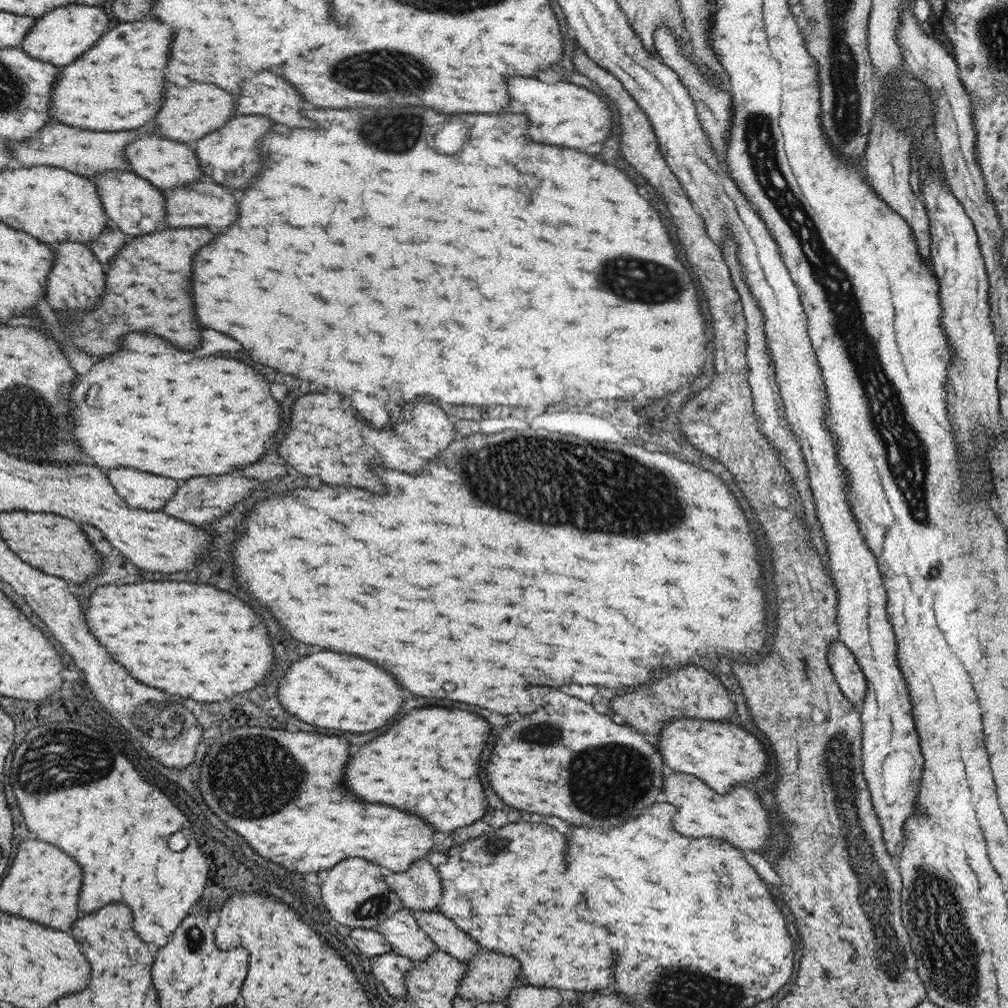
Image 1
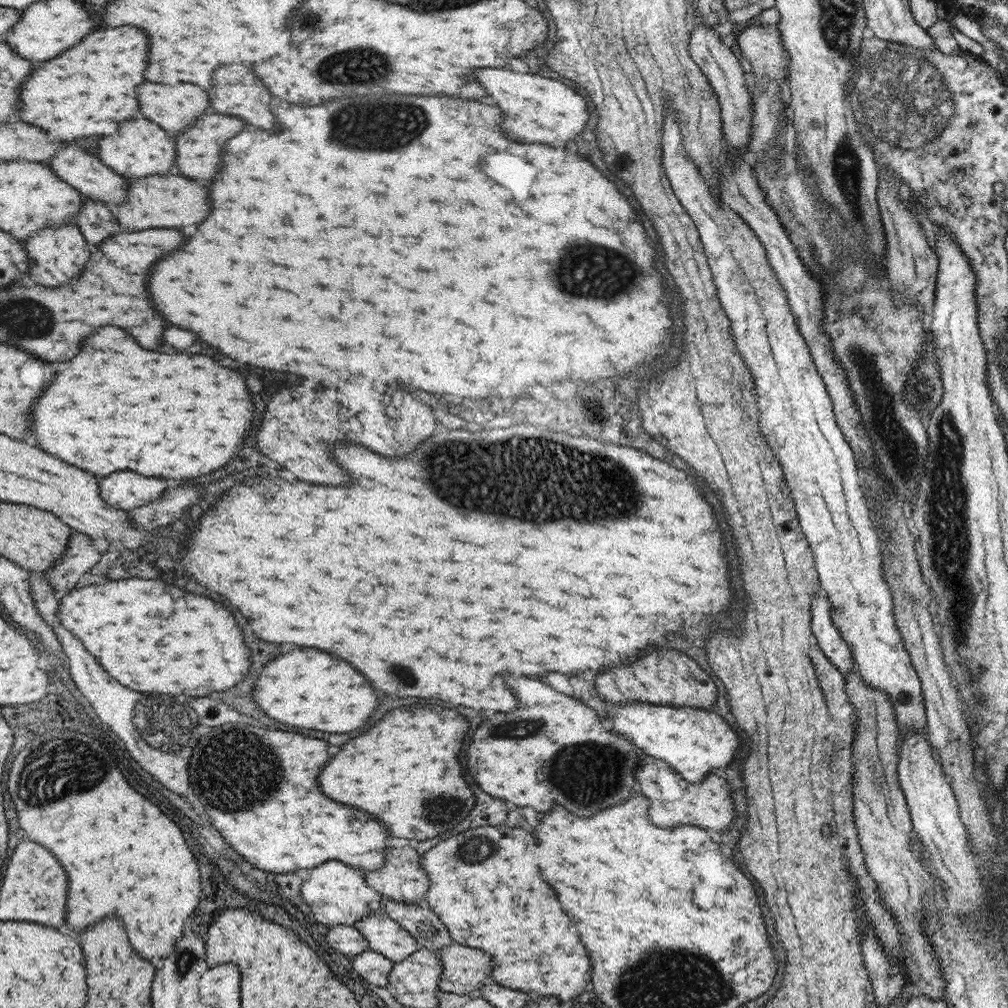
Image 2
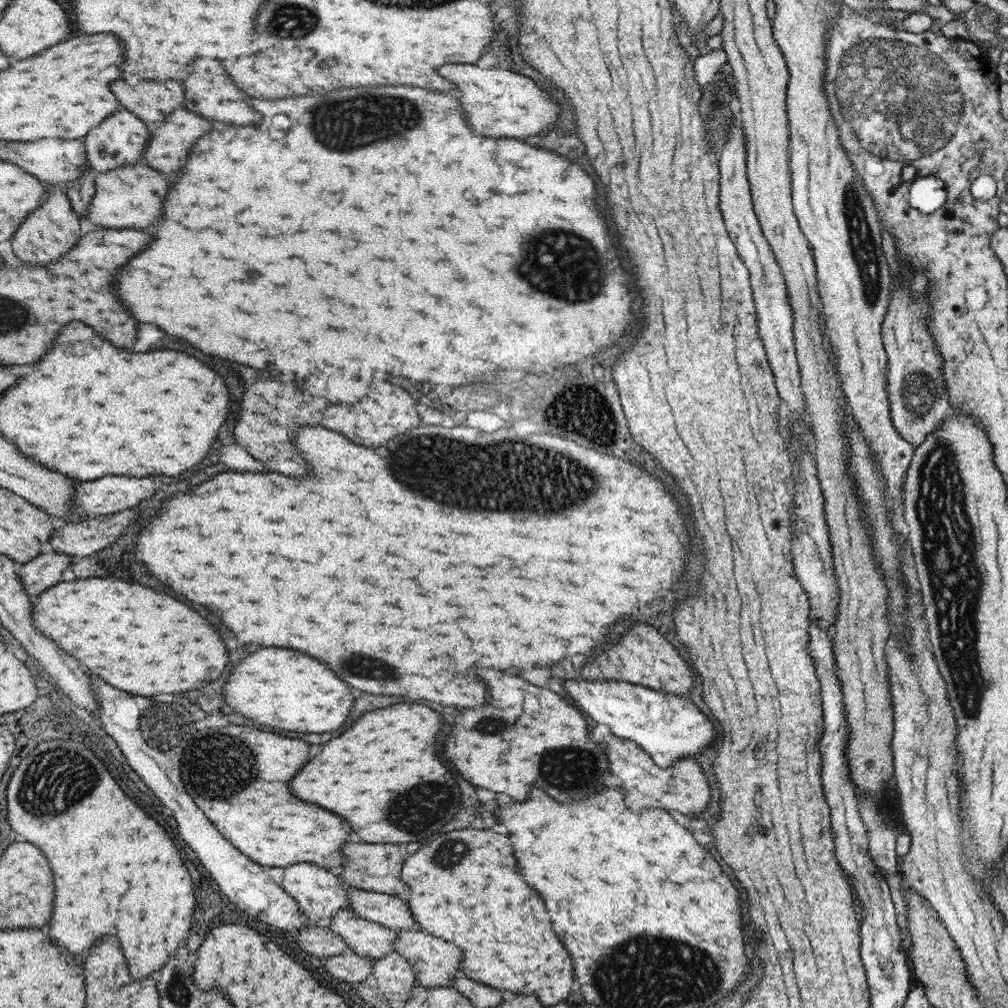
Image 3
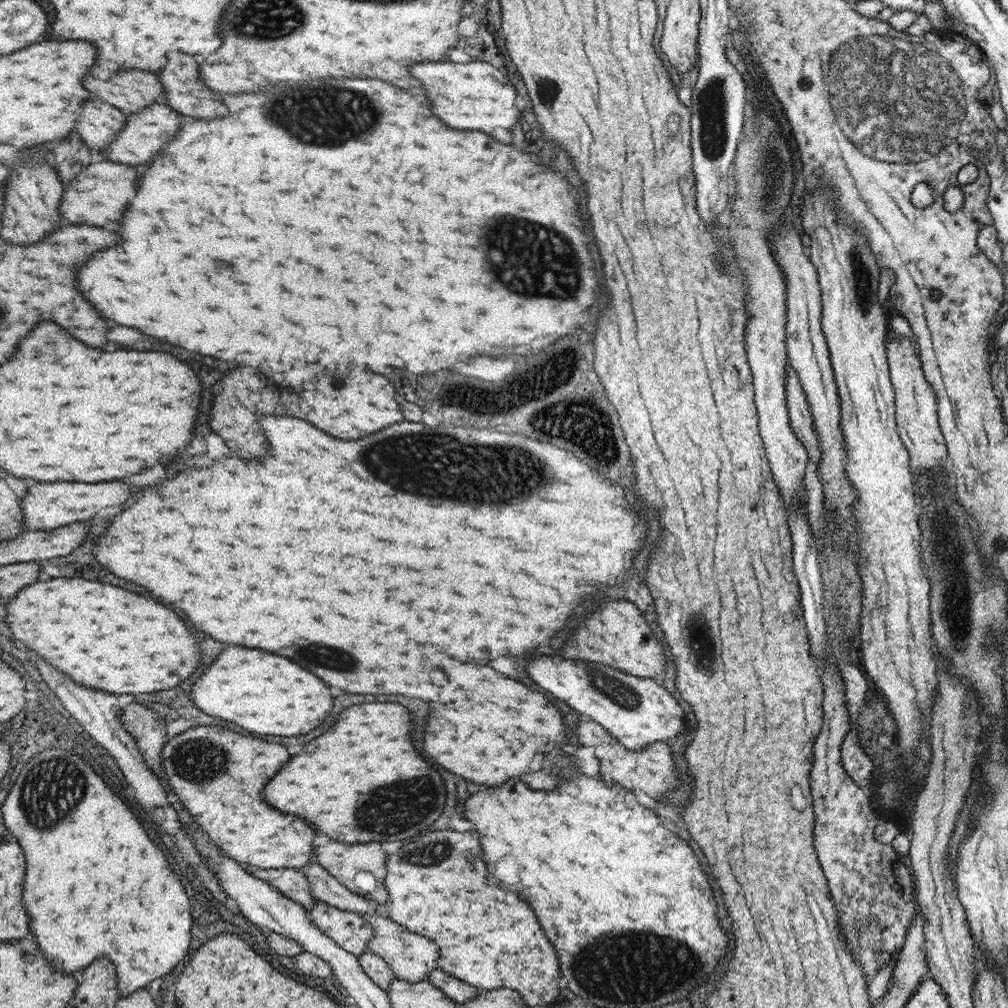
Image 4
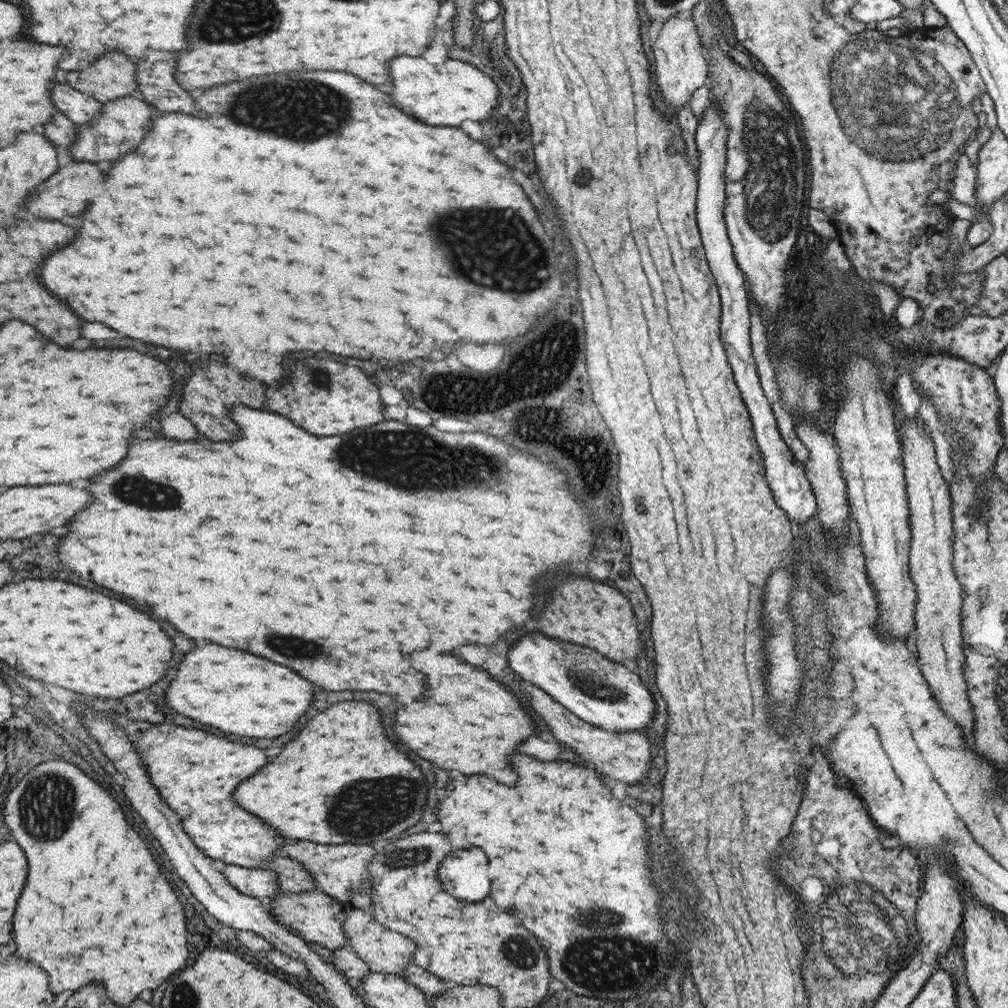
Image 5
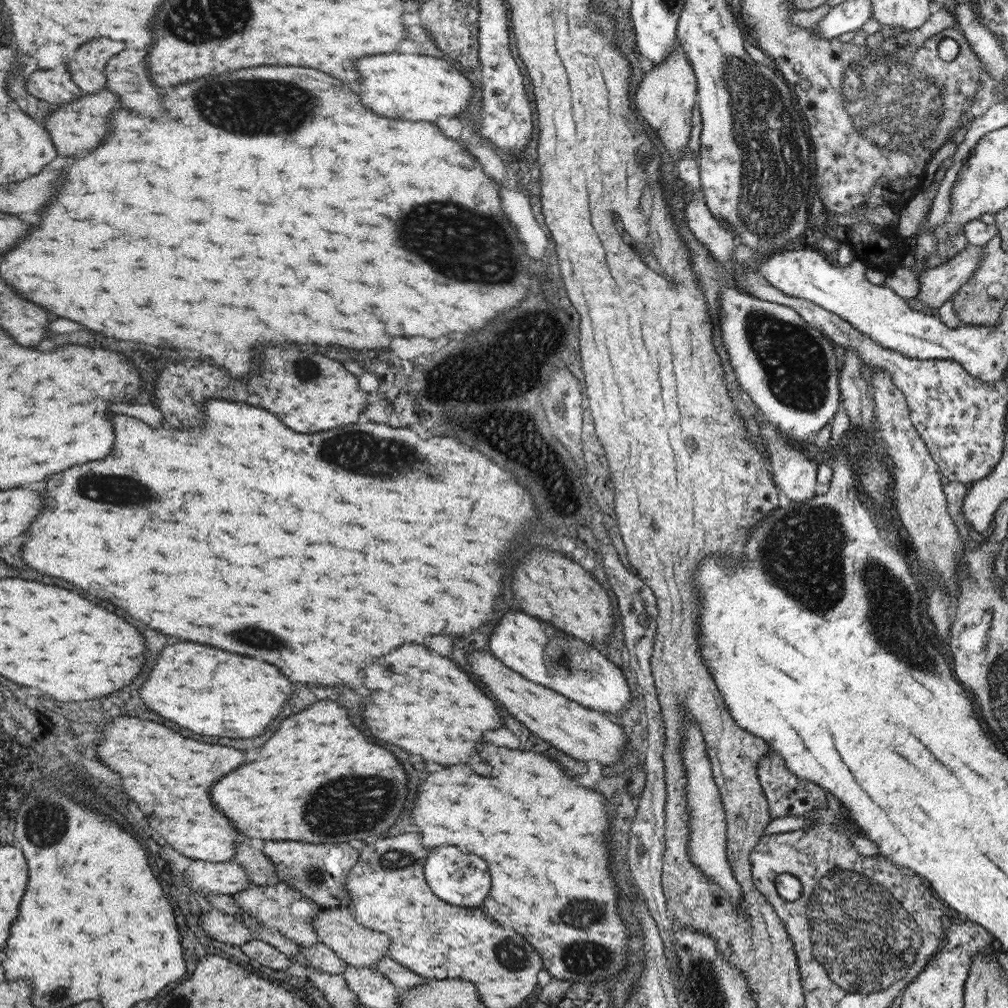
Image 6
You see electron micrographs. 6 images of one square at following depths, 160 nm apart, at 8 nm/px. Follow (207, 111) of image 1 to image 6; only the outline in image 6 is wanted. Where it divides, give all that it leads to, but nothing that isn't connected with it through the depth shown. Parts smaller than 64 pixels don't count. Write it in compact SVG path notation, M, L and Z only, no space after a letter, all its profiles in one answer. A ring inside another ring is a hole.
M98 38L84 44L80 52L71 56L66 64L74 84L87 94L104 89L107 83L106 63L124 48L124 42L114 42L108 38Z

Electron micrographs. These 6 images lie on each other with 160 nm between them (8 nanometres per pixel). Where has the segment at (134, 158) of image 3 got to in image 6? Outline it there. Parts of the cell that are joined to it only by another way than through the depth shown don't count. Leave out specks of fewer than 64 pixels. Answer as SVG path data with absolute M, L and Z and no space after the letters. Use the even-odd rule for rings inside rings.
M60 64L50 70L34 70L28 76L28 92L36 98L45 100L52 105L68 104L76 100L82 93L71 79L68 66Z

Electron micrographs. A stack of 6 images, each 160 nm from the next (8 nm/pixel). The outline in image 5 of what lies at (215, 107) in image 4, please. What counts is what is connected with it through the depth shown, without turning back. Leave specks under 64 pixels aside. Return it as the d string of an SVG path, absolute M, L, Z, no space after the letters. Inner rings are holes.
M146 52L137 64L137 96L162 114L193 115L200 108L185 88L176 82L176 56L172 52Z

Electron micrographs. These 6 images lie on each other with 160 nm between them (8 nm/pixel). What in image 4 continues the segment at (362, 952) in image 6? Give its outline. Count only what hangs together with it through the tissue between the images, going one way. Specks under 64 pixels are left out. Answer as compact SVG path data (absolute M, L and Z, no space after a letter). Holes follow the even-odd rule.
M376 913L364 914L364 918L374 930L374 937L369 940L369 950L378 953L395 972L400 980L420 982L428 980L429 972L438 966L441 958L441 948L430 937L420 936L402 928L397 921L388 917L382 917Z

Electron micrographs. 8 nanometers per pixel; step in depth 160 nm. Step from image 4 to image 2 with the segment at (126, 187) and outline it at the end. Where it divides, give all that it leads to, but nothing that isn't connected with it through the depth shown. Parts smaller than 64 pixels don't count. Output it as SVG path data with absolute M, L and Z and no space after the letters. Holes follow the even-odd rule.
M180 174L145 176L144 178L130 178L127 200L110 206L115 214L119 226L129 226L135 231L146 228L178 228L200 224L210 214L210 200L208 188L189 178L182 178Z

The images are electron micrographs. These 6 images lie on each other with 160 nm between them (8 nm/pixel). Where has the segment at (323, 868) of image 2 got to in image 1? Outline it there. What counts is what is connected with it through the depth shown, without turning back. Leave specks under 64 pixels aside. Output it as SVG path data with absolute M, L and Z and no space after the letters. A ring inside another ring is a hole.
M350 858L333 867L321 884L321 896L330 910L330 916L336 918L346 930L356 928L375 929L403 907L401 897L386 882L387 872L378 864L368 860Z

